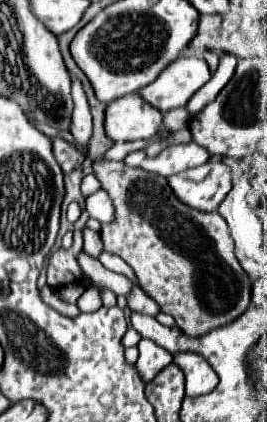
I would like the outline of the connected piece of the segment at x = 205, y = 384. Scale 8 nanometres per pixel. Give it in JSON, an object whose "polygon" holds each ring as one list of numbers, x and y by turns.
{"polygon":[[193,352,177,354,173,356,173,364,177,364,185,374,185,386,189,396,211,392,217,386,217,376,213,374,211,366,205,364,203,358,197,358,197,354]]}

